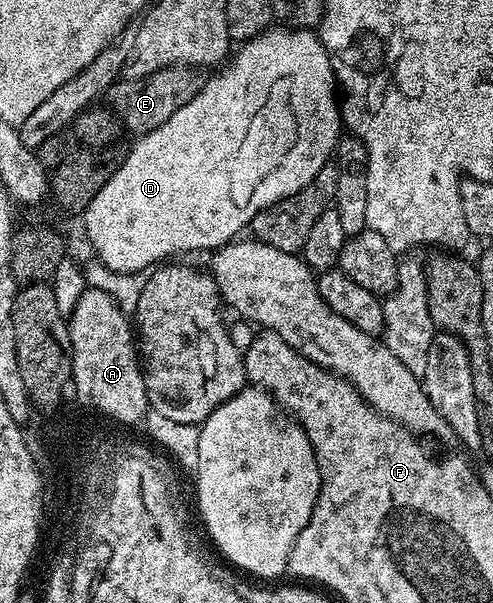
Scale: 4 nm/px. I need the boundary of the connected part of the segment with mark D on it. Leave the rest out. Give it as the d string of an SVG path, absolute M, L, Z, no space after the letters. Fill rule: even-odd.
M270 26L266 32L261 32L255 38L244 41L241 48L232 53L231 59L220 69L218 76L209 76L205 84L187 102L187 106L175 110L159 130L151 130L147 135L136 141L133 149L128 149L125 161L111 174L111 178L91 198L88 208L83 213L85 219L85 232L89 235L89 244L94 248L96 259L107 265L113 271L119 272L144 272L168 261L177 258L180 252L205 252L224 248L226 244L236 241L248 229L249 223L267 206L279 202L283 198L291 198L303 186L307 186L323 170L323 166L330 163L333 151L337 148L337 139L343 133L343 112L339 107L339 88L335 83L331 58L327 50L321 45L320 35L316 31L306 30L301 26L293 28L277 28Z

